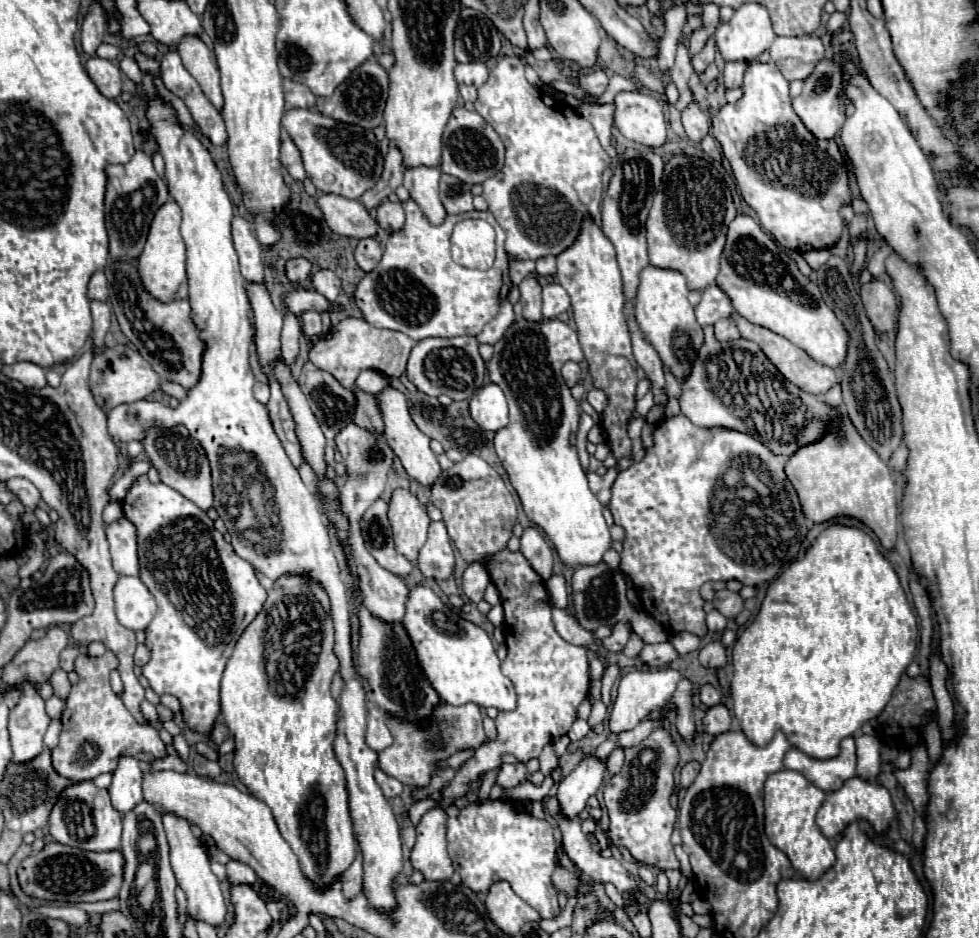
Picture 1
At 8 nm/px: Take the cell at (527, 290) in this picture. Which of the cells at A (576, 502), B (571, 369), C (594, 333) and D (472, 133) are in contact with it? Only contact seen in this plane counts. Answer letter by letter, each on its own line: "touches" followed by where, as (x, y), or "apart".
A: touches (530, 320)
B: apart
C: apart
D: apart

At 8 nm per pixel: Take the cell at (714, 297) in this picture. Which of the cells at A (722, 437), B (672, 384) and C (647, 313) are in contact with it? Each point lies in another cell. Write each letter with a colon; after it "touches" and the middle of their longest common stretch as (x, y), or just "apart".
A: apart
B: apart
C: touches (696, 318)

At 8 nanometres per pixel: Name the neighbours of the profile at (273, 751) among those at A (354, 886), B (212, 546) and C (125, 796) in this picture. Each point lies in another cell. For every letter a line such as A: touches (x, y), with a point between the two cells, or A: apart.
A: touches (351, 863)
B: touches (232, 652)
C: apart

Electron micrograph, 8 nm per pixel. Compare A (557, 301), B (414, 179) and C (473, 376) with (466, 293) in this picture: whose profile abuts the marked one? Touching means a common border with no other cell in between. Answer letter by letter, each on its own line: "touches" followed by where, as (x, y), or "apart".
A: apart
B: touches (425, 215)
C: touches (445, 337)

